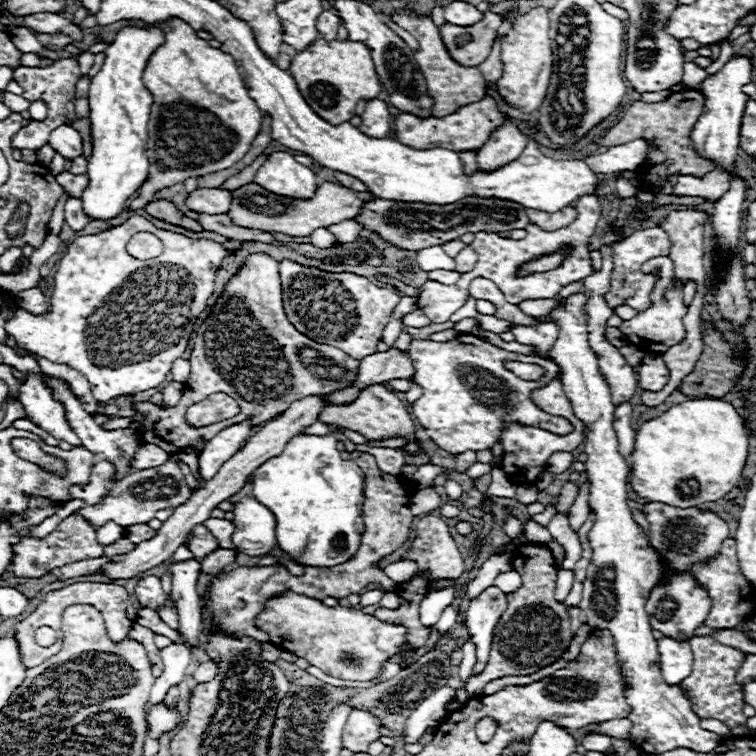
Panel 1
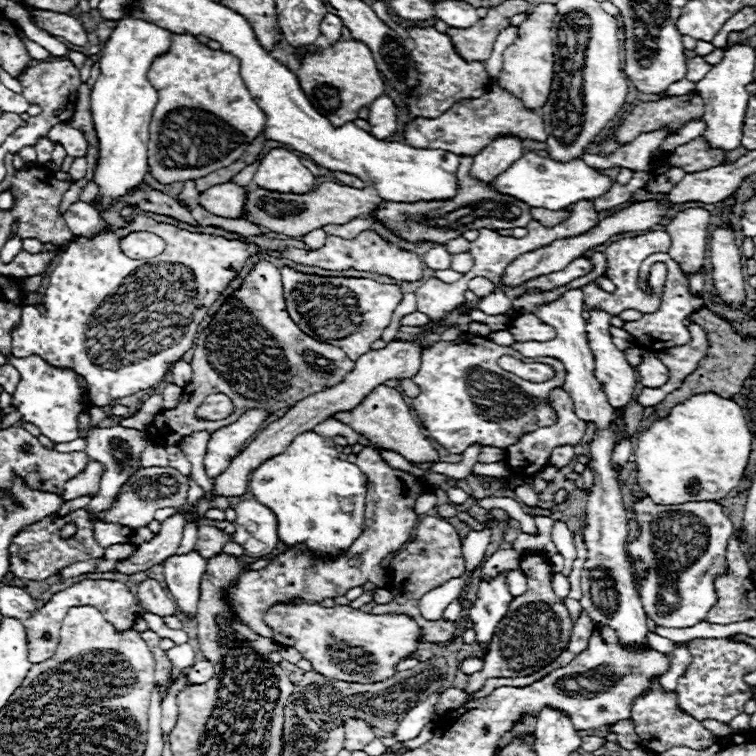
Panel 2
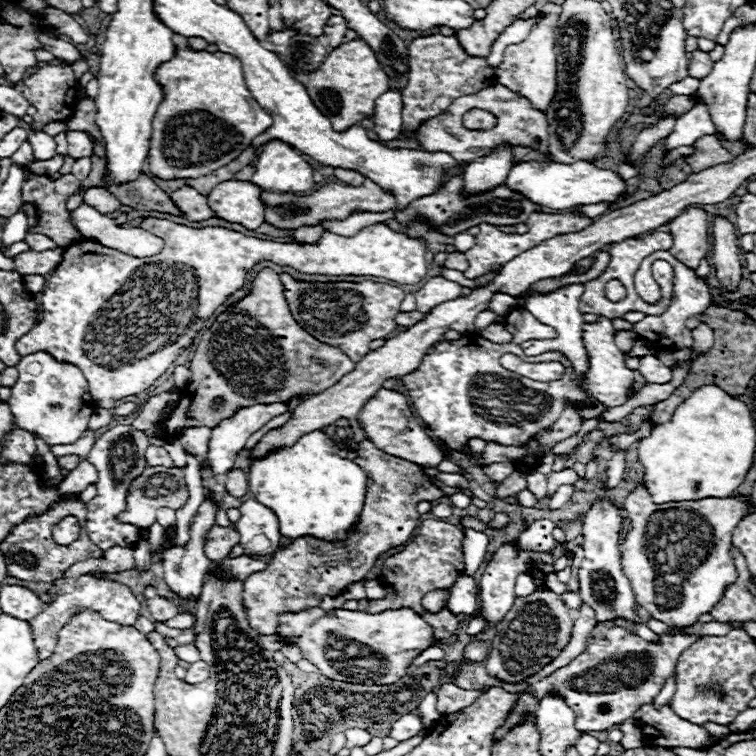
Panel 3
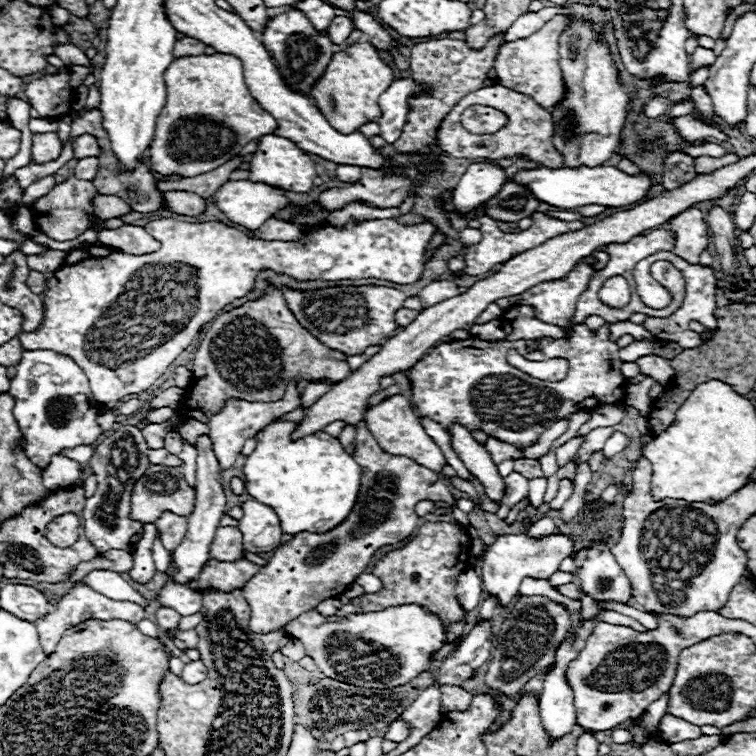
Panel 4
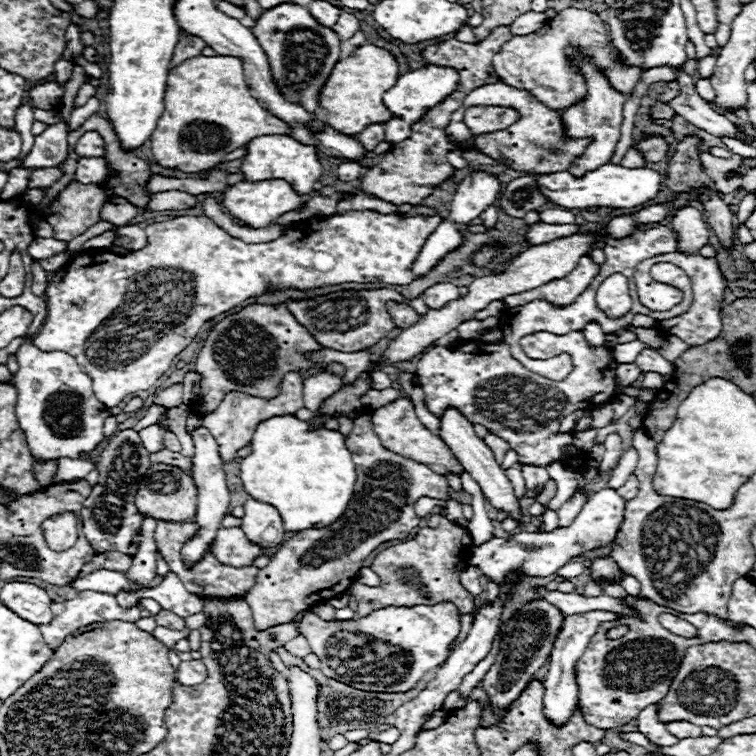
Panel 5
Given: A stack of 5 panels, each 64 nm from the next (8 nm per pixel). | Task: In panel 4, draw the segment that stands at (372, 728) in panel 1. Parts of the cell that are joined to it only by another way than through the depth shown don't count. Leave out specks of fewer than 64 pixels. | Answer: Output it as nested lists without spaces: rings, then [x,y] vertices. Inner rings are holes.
[[[350,730],[344,734],[344,740],[346,740],[346,746],[354,746],[358,742],[366,742],[370,738],[370,734],[366,730]]]

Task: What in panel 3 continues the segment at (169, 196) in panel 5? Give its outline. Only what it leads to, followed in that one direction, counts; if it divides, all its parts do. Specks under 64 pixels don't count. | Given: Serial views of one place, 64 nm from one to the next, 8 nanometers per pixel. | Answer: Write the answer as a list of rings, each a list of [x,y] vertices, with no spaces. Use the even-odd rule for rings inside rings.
[[[184,186],[176,192],[170,194],[170,198],[180,206],[180,210],[184,210],[186,218],[188,220],[194,220],[194,222],[202,222],[202,220],[210,220],[214,218],[212,210],[208,208],[206,204],[206,198],[202,194],[198,194],[194,188],[190,186]]]

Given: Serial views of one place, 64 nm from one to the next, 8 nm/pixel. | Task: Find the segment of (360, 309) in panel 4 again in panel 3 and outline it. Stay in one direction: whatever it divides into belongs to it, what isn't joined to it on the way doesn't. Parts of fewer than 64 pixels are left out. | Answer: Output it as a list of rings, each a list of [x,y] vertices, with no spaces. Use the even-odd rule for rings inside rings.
[[[282,274],[284,296],[294,320],[316,340],[336,346],[358,362],[368,354],[368,344],[378,338],[388,338],[396,328],[396,314],[404,292],[398,286],[380,282],[302,282],[294,280],[290,274]]]

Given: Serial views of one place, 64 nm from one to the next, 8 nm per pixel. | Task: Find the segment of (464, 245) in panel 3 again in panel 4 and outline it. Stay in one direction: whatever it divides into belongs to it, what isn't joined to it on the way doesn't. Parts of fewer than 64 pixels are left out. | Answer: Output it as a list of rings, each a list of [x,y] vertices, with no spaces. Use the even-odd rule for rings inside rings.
[[[464,228],[460,234],[458,234],[458,240],[466,246],[472,246],[472,244],[478,244],[482,238],[482,232],[480,230],[474,230],[474,228]]]

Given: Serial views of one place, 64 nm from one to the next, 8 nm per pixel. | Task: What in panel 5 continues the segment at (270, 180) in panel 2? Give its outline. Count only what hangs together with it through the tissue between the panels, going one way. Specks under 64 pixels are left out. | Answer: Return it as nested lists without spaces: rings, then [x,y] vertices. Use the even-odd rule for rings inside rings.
[[[260,136],[248,142],[248,154],[242,164],[242,174],[248,182],[260,180],[288,180],[290,186],[296,188],[298,194],[312,192],[313,185],[322,176],[322,164],[318,162],[316,148],[302,146],[300,142],[288,136]]]

